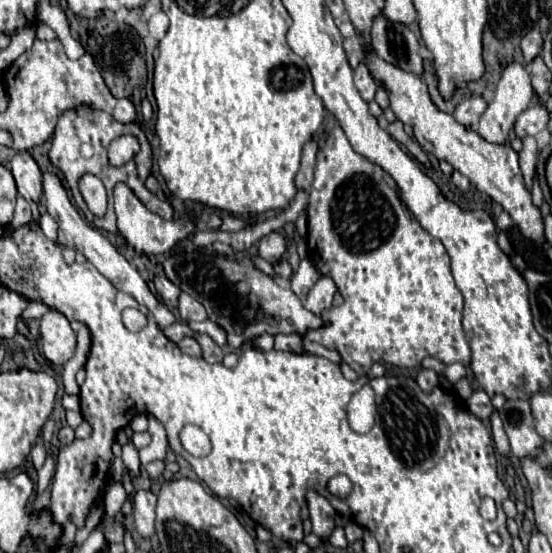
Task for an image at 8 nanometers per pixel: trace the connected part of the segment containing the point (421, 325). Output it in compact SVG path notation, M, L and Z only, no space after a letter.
M339 126L331 130L325 146L317 152L307 214L307 254L315 268L335 282L345 302L327 310L323 316L325 324L309 330L305 338L323 344L329 350L337 350L343 362L347 362L359 376L367 374L375 362L419 368L427 356L433 356L445 364L469 364L469 344L461 326L463 296L455 286L451 260L445 246L419 226L419 222L401 202L395 186L387 182L385 170L353 152L345 132Z

